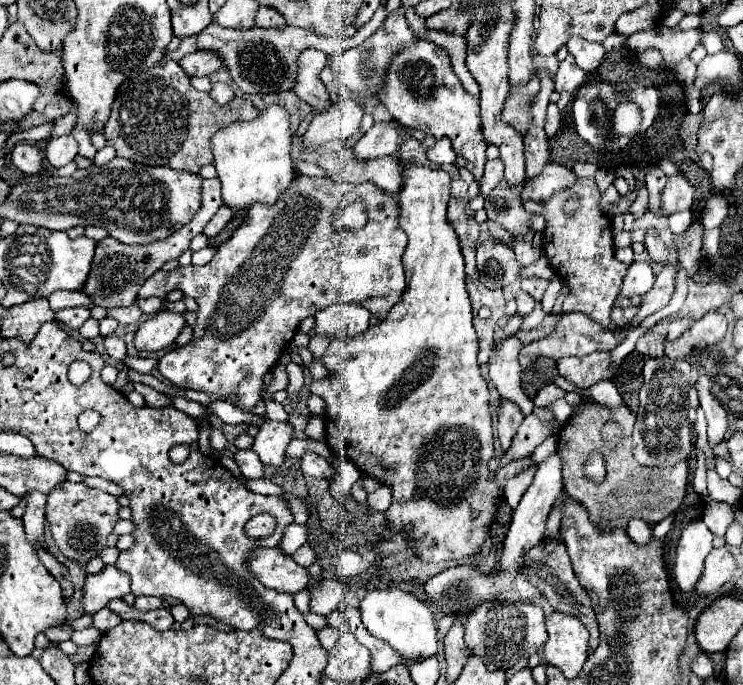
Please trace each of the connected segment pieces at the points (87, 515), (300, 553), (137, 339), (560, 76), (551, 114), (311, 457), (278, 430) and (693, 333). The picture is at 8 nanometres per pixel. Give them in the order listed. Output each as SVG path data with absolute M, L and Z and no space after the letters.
M62 481L56 485L50 495L48 495L48 505L46 505L46 521L50 527L50 533L54 541L58 543L60 551L74 561L88 561L94 555L100 555L100 551L106 545L100 545L104 537L112 533L112 525L118 519L118 501L116 497L90 489L84 483L70 483Z
M304 543L304 545L292 555L292 559L294 559L298 565L302 565L302 567L310 567L312 563L316 563L316 553L314 553L314 549L312 549L310 543Z
M158 311L140 323L134 335L134 347L140 353L154 353L170 347L184 327L184 317L170 311Z
M568 55L568 57L560 63L560 67L558 67L558 71L556 71L556 77L554 77L556 91L558 91L558 93L562 93L562 91L574 93L574 91L582 85L584 77L586 77L586 73L576 65L574 57Z
M550 103L548 105L548 115L546 115L546 135L548 137L552 137L552 135L556 135L556 131L562 126L562 115L559 108L554 105L554 103Z
M310 451L302 455L300 469L304 475L310 475L314 479L332 479L332 475L334 475L334 467L324 457L310 453Z
M266 419L260 425L258 435L254 437L254 447L252 449L264 465L278 467L278 465L284 463L286 449L288 449L292 439L294 439L294 427L288 421L278 423L278 421Z
M708 311L698 319L682 337L676 341L666 341L666 355L680 359L698 347L712 347L720 343L726 335L726 317L720 311Z

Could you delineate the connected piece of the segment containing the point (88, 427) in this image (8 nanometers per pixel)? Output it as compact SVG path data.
M84 411L78 417L78 425L82 431L92 431L98 425L98 413L96 411Z

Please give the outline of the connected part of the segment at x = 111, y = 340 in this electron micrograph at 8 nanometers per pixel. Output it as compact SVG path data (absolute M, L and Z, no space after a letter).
M108 335L104 337L104 347L106 347L106 353L118 361L124 361L126 357L126 343L122 341L122 337L116 337L116 335Z

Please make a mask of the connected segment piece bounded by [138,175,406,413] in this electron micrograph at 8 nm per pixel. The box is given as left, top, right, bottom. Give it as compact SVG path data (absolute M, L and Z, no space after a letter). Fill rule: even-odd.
M296 175L274 205L254 203L248 209L242 225L226 243L220 245L210 263L204 267L186 265L176 267L174 271L156 271L140 287L138 299L158 295L164 297L172 289L182 289L184 295L198 303L198 319L190 343L170 349L158 361L162 377L172 381L176 387L204 391L220 399L234 395L234 405L246 413L252 413L256 403L262 399L260 393L264 387L264 373L278 363L302 319L312 317L316 311L334 303L358 303L382 321L390 313L392 305L400 301L406 283L402 269L406 235L400 225L396 225L396 213L396 199L370 181L354 185L338 183L330 177ZM358 201L368 213L368 223L356 231L338 231L332 225L334 215Z

